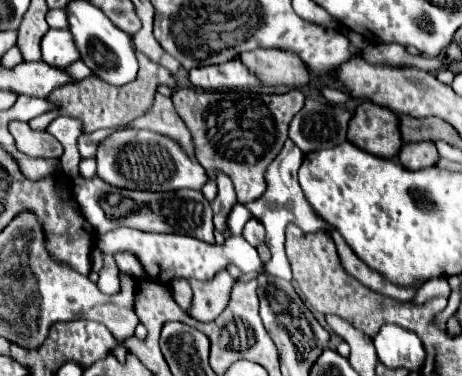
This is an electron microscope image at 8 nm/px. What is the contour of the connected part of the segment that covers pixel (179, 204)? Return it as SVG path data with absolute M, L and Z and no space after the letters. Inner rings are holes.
M97 176L91 180L77 178L75 182L75 200L81 208L81 214L95 232L101 236L115 228L127 226L141 232L161 232L161 234L185 234L203 242L213 244L213 212L211 204L197 190L175 190L175 192L139 192L123 190L105 184Z

